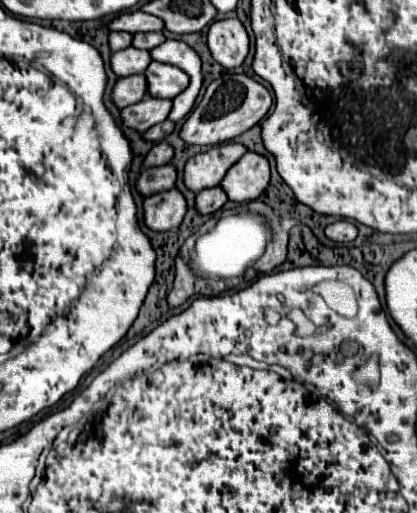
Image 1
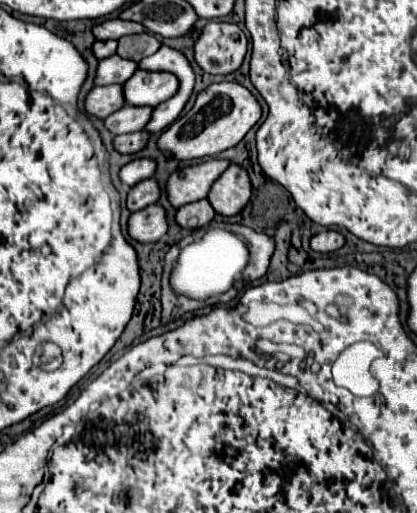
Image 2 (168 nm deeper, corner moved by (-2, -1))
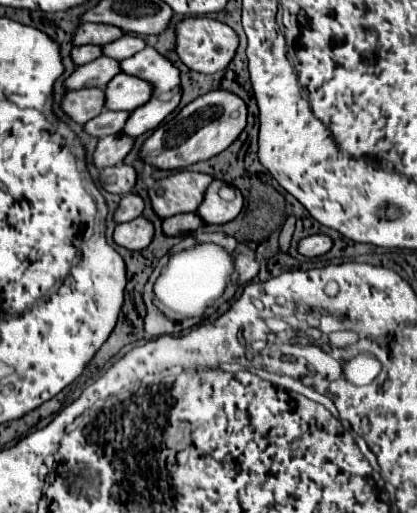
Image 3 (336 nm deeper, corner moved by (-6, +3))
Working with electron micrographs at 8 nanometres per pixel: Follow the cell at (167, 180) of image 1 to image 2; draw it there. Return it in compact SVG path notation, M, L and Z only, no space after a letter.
M155 177L151 179L145 179L145 181L139 181L135 187L129 189L129 195L127 195L127 207L131 211L139 211L147 205L153 205L157 203L161 195L161 189L159 189L159 183Z

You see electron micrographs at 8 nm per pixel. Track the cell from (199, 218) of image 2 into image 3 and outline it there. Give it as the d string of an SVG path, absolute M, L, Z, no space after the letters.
M183 213L183 215L173 215L163 221L163 233L173 237L173 235L187 235L193 233L197 227L201 227L201 219L195 213Z

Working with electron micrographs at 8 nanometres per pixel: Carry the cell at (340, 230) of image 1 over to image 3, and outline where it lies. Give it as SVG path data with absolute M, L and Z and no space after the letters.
M311 235L297 243L297 251L299 251L299 255L311 259L311 257L325 255L331 249L331 245L333 245L333 241L327 235Z

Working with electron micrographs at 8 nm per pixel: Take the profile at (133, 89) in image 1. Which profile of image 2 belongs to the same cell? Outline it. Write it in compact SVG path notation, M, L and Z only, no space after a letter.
M105 85L105 87L95 87L89 91L85 99L85 109L89 115L105 119L107 115L115 113L125 105L123 99L123 85Z

